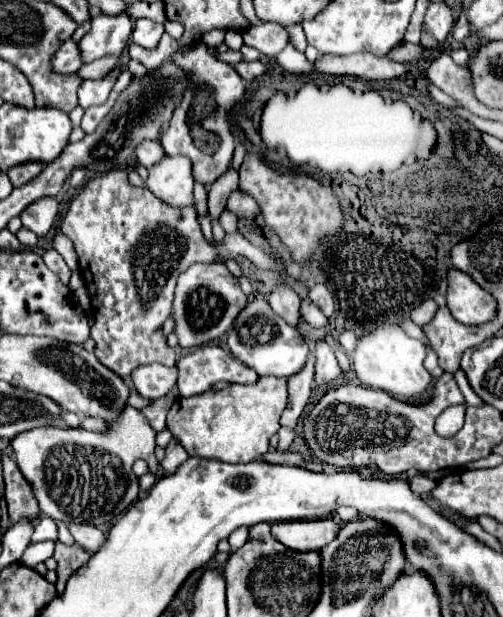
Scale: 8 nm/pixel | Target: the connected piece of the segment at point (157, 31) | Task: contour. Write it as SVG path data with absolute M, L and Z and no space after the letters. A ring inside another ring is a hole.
M140 18L136 20L134 24L134 32L132 32L132 42L142 46L142 48L156 48L158 46L158 40L162 38L164 34L164 26L158 24L158 22L152 22L148 18Z

